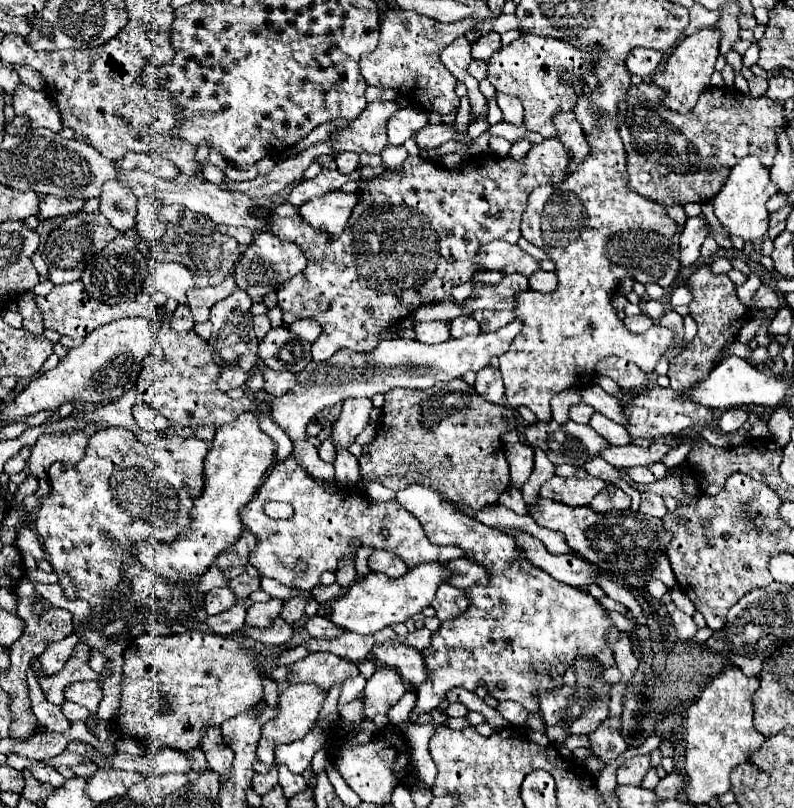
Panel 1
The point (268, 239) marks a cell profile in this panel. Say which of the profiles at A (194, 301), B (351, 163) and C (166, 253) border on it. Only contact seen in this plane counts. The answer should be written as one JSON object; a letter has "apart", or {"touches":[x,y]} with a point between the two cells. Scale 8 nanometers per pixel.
{"A":{"touches":[234,279]},"B":"apart","C":{"touches":[238,259]}}

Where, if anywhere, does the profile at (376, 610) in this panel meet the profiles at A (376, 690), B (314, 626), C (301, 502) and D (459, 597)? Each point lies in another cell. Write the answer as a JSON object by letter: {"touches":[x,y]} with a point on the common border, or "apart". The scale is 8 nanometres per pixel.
{"A":"apart","B":{"touches":[334,623]},"C":{"touches":[426,562]},"D":{"touches":[436,591]}}

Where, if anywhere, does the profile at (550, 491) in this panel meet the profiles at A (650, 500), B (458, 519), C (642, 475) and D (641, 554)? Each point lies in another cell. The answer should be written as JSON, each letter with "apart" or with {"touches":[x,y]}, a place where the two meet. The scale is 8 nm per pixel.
{"A":"apart","B":"apart","C":"apart","D":{"touches":[562,502]}}

